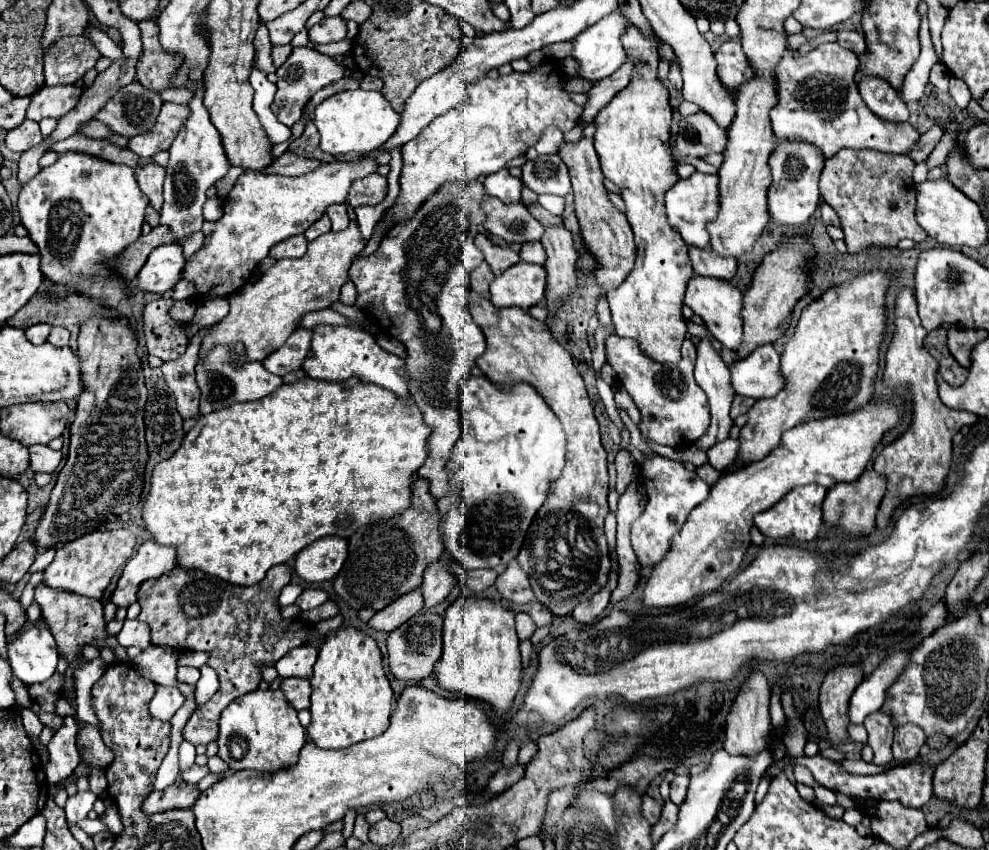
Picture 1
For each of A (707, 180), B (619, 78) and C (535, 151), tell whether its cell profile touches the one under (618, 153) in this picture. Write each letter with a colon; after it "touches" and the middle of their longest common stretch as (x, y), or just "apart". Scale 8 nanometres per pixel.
A: touches (667, 217)
B: touches (618, 90)
C: apart

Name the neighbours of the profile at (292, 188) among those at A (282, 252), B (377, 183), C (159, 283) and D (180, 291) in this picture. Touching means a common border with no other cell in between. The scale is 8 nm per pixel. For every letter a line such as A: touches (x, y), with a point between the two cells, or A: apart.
A: touches (282, 240)
B: touches (353, 181)
C: touches (181, 270)
D: touches (191, 284)

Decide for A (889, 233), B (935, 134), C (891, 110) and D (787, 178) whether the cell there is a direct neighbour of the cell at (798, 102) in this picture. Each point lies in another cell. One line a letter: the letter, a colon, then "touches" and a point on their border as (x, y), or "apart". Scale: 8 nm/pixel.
A: touches (866, 148)
B: touches (913, 145)
C: touches (871, 110)
D: touches (805, 142)

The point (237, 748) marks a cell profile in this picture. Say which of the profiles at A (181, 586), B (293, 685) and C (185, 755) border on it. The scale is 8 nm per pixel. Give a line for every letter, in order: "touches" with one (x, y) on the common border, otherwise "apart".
A: touches (228, 706)
B: touches (287, 701)
C: apart

